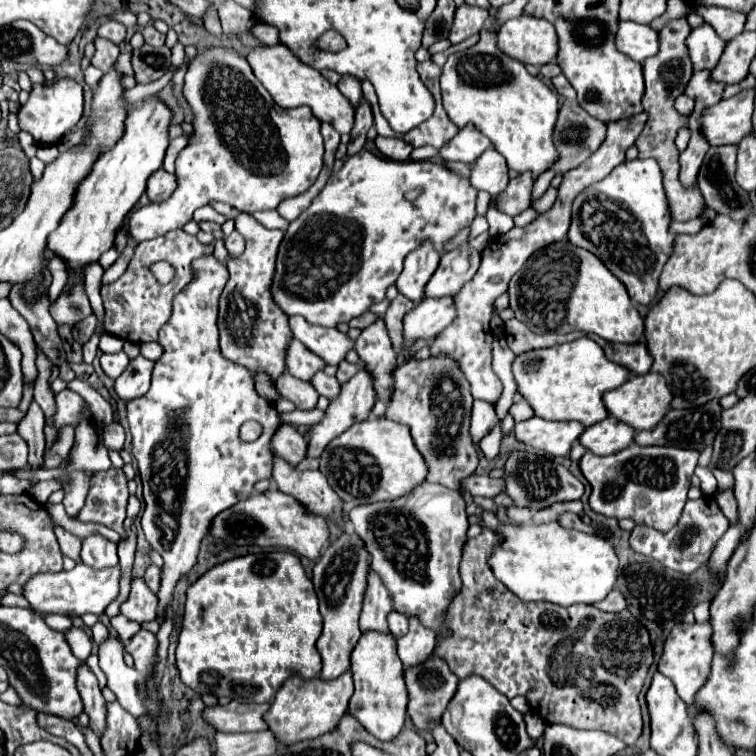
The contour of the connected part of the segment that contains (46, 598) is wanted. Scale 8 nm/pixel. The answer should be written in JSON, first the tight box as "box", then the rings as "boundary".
{"box":[24,562,122,616],"boundary":[[[82,562],[76,564],[74,570],[58,572],[58,574],[36,574],[28,580],[24,586],[24,596],[30,602],[30,606],[38,612],[54,612],[54,614],[76,614],[82,616],[84,612],[92,612],[96,616],[104,614],[106,606],[116,600],[120,594],[120,578],[122,568],[112,566],[108,570],[90,570],[90,566],[84,566]]]}

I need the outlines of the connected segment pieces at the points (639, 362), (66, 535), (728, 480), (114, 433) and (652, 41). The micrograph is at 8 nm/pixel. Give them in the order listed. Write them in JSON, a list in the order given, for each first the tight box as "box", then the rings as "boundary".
[{"box":[606,342,652,374],"boundary":[[[606,342],[606,358],[624,366],[632,374],[646,374],[652,366],[652,358],[644,344]]]},{"box":[53,524,82,563],"boundary":[[[54,524],[53,529],[62,553],[79,563],[82,540],[58,524]]]},{"box":[712,468,734,490],"boundary":[[[712,468],[716,480],[718,480],[718,490],[730,490],[732,484],[734,484],[734,478],[732,478],[732,472],[728,470],[718,470],[718,468]]]},{"box":[101,422,126,451],"boundary":[[[112,422],[102,429],[101,438],[109,451],[121,451],[124,447],[126,435],[119,423]]]},{"box":[616,22,658,62],"boundary":[[[620,22],[616,32],[616,48],[628,58],[644,62],[658,52],[658,32],[644,24]]]}]

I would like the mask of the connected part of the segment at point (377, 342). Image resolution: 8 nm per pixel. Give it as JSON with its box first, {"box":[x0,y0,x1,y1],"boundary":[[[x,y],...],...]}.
{"box":[354,320,396,400],"boundary":[[[378,320],[372,326],[364,328],[354,344],[354,350],[364,362],[364,368],[372,374],[376,396],[380,400],[390,400],[394,390],[392,374],[396,366],[396,350],[392,350],[384,322]]]}

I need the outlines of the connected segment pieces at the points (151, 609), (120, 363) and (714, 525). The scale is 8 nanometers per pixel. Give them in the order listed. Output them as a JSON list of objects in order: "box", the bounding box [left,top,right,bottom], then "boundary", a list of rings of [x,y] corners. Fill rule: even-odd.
[{"box":[120,578,158,624],"boundary":[[[134,578],[132,582],[132,592],[130,592],[130,598],[120,606],[120,612],[142,624],[142,622],[148,622],[148,620],[156,620],[156,610],[158,610],[158,602],[156,602],[156,594],[148,590],[148,586]]]},{"box":[100,352,128,378],"boundary":[[[116,352],[116,354],[102,354],[100,356],[100,364],[102,364],[102,370],[106,372],[106,376],[110,378],[118,378],[124,368],[128,366],[128,356],[124,352]]]},{"box":[630,496,730,572],"boundary":[[[702,496],[698,500],[686,502],[680,520],[668,532],[652,530],[650,526],[636,526],[630,534],[630,546],[638,554],[658,558],[664,566],[668,566],[672,570],[694,572],[696,566],[704,564],[710,558],[712,546],[716,546],[716,542],[720,540],[720,534],[724,534],[724,530],[728,530],[728,526],[730,524],[728,524],[726,516],[722,514],[722,510],[716,506],[716,500],[712,496]]]}]

